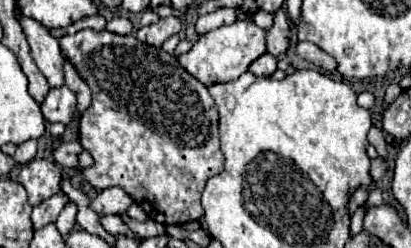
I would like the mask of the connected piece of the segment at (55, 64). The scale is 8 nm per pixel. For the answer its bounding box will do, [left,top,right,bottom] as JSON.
[20,17,64,89]

